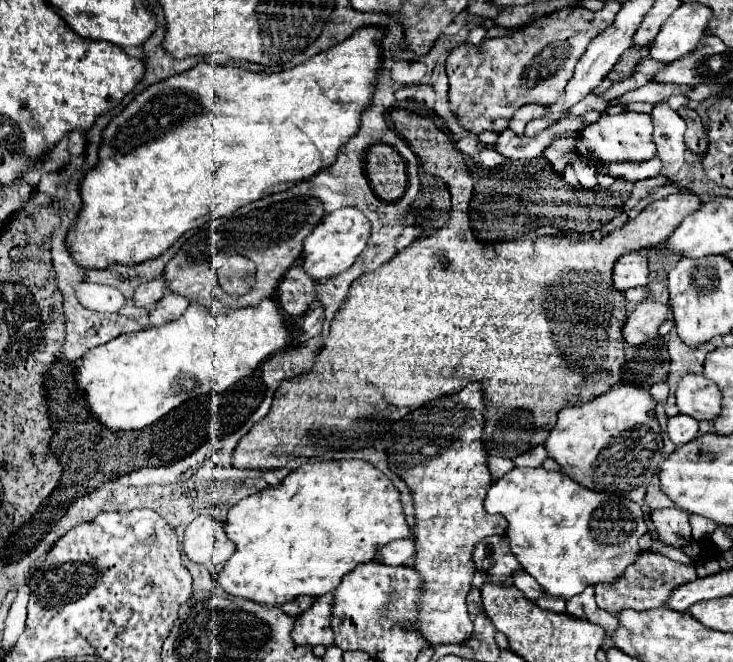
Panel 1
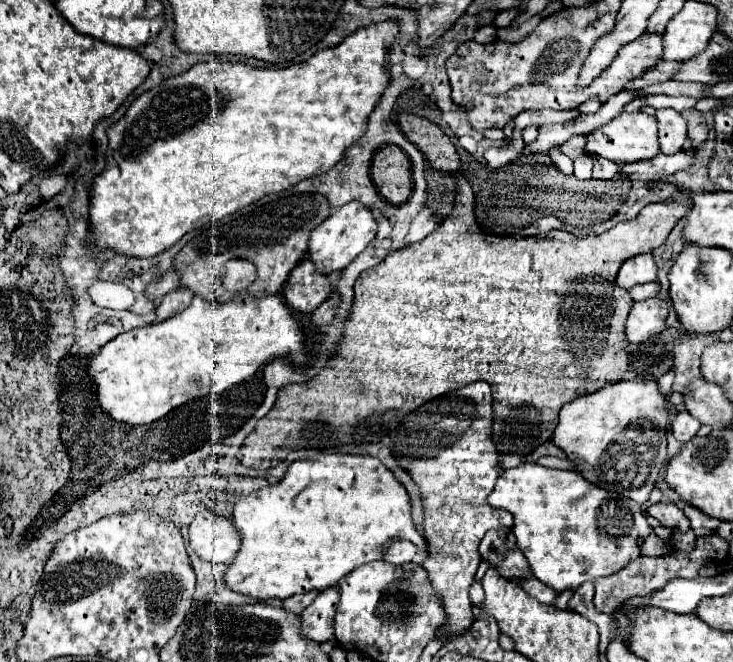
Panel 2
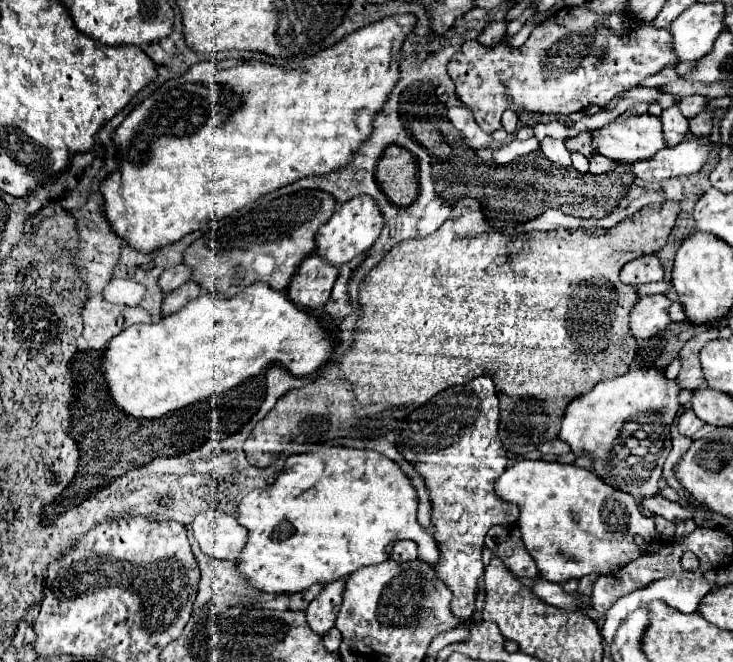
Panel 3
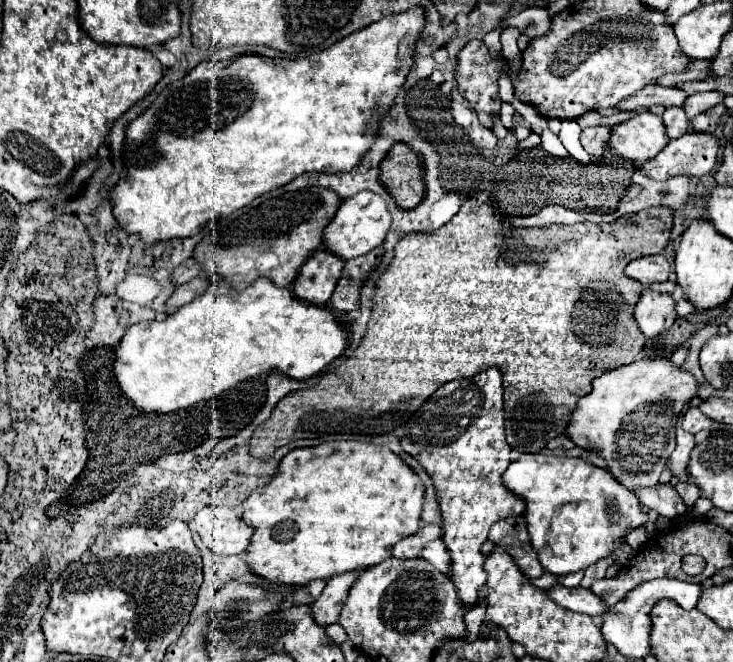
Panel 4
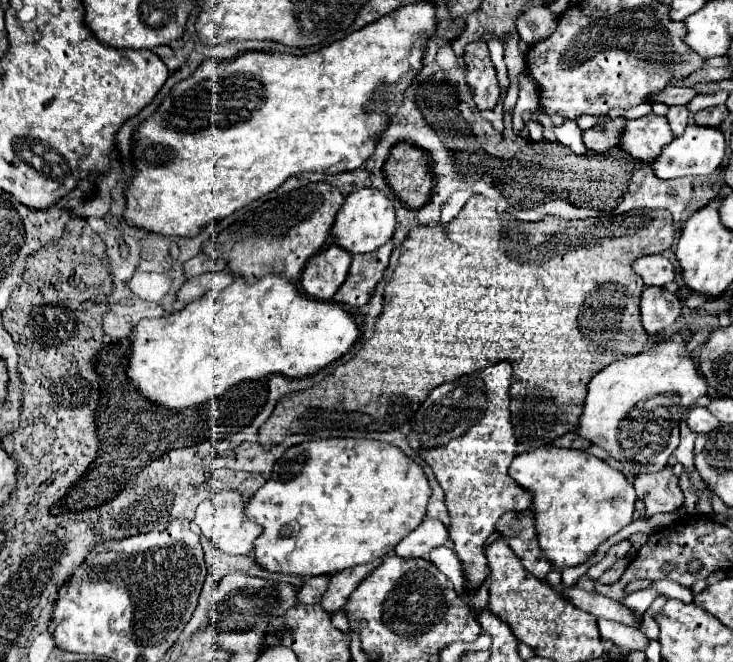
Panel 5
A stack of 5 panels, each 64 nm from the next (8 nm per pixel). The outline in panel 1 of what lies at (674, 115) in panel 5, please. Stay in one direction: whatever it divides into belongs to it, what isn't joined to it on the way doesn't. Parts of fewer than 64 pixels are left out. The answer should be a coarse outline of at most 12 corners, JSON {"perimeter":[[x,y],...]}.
{"perimeter":[[666,102],[650,112],[660,174],[672,180],[684,164],[686,124]]}

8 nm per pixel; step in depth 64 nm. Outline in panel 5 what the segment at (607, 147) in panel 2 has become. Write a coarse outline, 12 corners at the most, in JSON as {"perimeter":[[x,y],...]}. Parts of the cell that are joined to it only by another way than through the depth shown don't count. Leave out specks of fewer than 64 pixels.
{"perimeter":[[664,116],[626,120],[620,148],[652,162],[672,138]]}

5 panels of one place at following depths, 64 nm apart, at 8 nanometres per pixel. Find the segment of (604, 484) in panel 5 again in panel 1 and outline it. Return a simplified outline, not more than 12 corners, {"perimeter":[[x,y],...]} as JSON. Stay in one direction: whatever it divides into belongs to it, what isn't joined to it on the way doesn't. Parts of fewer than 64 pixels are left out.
{"perimeter":[[512,468],[484,508],[544,594],[620,578],[648,532],[636,502]]}

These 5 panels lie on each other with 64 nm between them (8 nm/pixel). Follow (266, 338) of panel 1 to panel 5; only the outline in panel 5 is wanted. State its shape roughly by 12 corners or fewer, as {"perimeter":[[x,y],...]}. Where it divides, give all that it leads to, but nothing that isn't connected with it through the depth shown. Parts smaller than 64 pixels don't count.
{"perimeter":[[266,274],[140,320],[126,378],[188,408],[346,354],[342,306]]}

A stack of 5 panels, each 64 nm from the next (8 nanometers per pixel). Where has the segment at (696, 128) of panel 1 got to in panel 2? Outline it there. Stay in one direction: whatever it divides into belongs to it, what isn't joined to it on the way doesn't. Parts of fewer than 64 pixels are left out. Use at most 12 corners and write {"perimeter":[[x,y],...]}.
{"perimeter":[[692,108],[682,116],[694,148],[708,138],[702,112]]}

